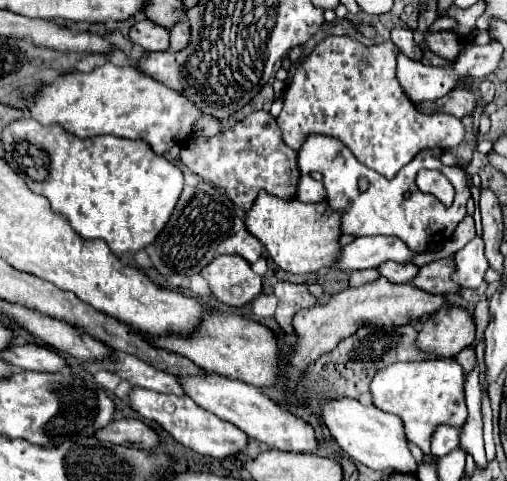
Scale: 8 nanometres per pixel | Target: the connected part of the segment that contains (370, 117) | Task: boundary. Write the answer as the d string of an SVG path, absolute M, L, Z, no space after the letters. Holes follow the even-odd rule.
M327 36L319 42L285 90L285 104L277 116L283 142L299 150L311 132L339 138L361 164L385 178L393 178L419 150L457 146L463 140L461 120L449 114L417 112L397 84L397 54L399 48L391 40L371 48L349 36ZM367 60L371 66L363 66Z

